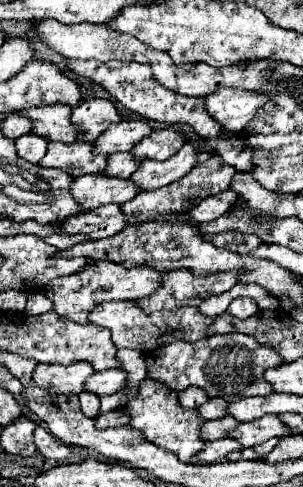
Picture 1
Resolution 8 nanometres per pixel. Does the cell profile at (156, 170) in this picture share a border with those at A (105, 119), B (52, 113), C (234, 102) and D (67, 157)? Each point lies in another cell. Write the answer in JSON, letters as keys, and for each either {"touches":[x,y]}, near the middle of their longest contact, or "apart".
{"A":"apart","B":"apart","C":"apart","D":"apart"}

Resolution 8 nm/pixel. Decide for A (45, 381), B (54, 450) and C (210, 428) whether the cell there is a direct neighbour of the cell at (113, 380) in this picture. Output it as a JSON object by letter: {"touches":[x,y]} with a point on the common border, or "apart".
{"A":{"touches":[86,380]},"B":"apart","C":"apart"}

